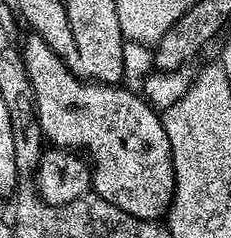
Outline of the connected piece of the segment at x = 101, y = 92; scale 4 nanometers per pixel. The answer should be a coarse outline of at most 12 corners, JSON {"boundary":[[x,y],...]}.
{"boundary":[[23,40],[34,118],[90,156],[91,190],[163,220],[170,137],[143,94],[80,79]]}

